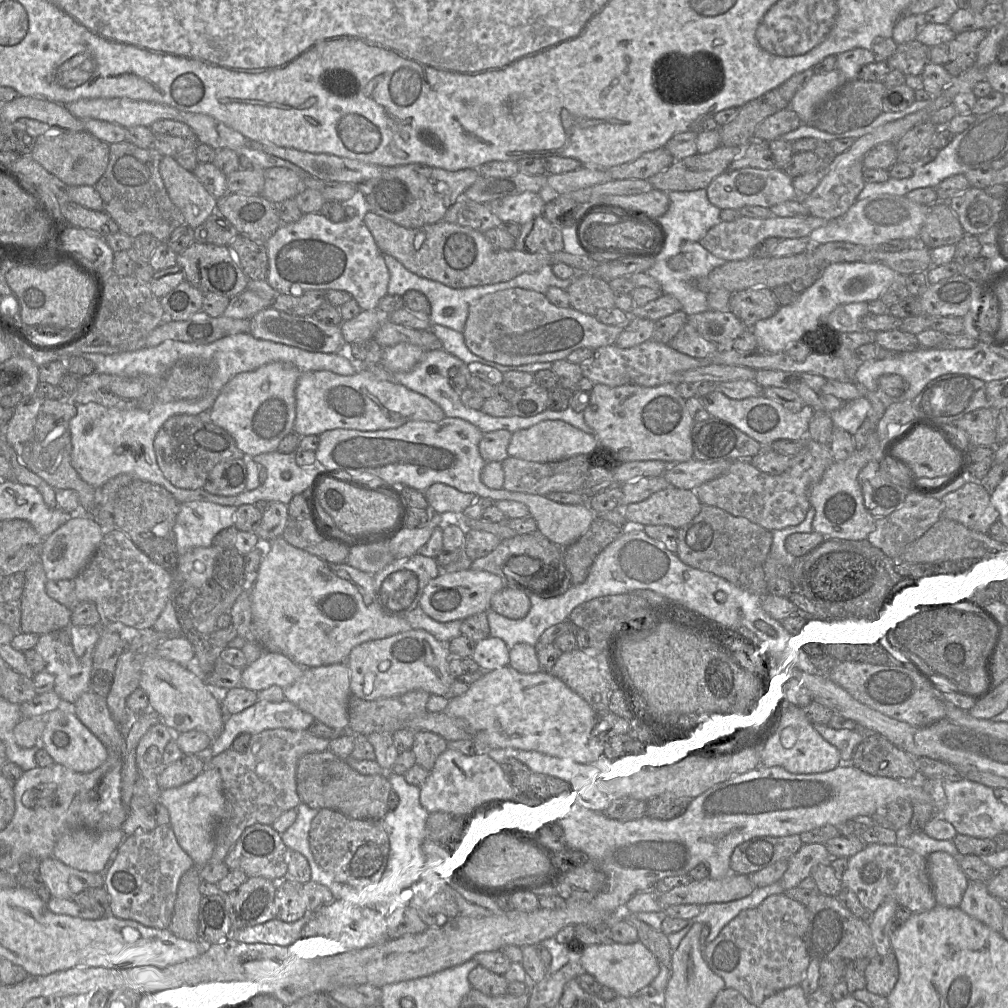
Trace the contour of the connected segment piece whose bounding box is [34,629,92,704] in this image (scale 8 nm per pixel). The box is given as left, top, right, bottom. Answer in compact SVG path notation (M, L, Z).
M69 629L40 635L34 650L44 659L45 671L54 675L53 691L60 697L62 703L74 704L83 693L90 691L92 660L80 660L75 655Z

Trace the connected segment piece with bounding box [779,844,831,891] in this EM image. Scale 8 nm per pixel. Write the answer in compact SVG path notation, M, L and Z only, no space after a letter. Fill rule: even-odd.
M803 844L799 851L788 859L788 868L779 881L786 890L797 887L818 864L829 863L831 857L824 844Z

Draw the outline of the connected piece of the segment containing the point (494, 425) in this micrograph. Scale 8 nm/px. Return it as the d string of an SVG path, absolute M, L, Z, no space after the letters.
M432 324L430 330L435 334L435 336L441 341L442 349L425 351L420 361L408 372L401 372L392 374L394 382L405 386L407 389L412 390L416 393L426 396L431 401L436 403L444 412L445 417L449 418L460 418L470 422L471 424L478 427L484 434L487 432L492 432L496 430L507 430L514 433L518 430L529 428L539 422L545 420L562 420L565 421L585 433L594 435L594 431L586 424L583 416L583 412L576 412L571 407L563 411L551 411L548 408L531 417L520 417L516 415L504 416L504 417L494 417L488 415L480 410L471 409L465 406L460 400L460 393L455 391L449 383L448 370L450 368L460 368L463 365L467 366L471 362L479 362L481 364L496 368L497 370L505 373L507 371L522 371L530 372L534 374L539 370L551 369L552 363L549 362L537 362L524 365L502 365L498 364L484 358L475 355L467 347L464 336L462 332L457 332L451 328Z

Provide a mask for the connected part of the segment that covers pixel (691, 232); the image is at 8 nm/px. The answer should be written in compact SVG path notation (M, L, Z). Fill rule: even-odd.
M706 189L694 191L668 192L669 207L659 219L666 231L666 245L656 258L654 264L646 271L660 284L663 293L676 297L687 316L707 311L707 294L696 287L696 279L706 276L714 268L725 264L727 261L714 256L701 244L701 239L716 224L721 222L721 209L713 205L708 197ZM672 253L677 253L670 263L668 258Z

